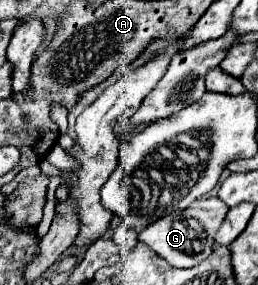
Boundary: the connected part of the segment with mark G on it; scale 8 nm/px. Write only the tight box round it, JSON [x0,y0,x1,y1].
[139,196,229,268]

